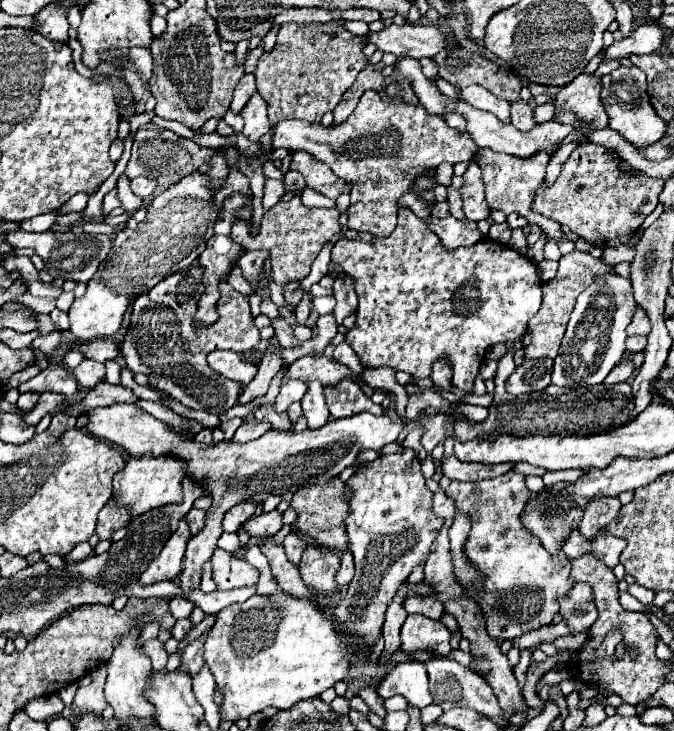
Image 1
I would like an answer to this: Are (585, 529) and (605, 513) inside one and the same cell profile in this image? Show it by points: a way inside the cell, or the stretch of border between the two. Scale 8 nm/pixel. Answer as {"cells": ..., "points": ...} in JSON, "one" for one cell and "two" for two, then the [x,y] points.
{"cells":"one","points":[[599,511]]}

